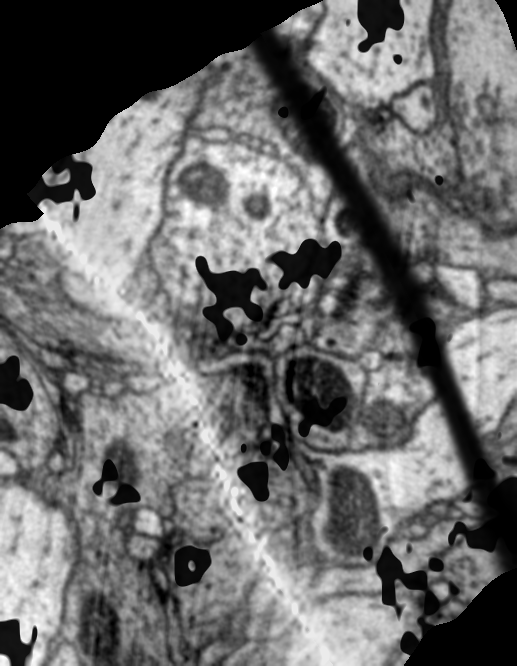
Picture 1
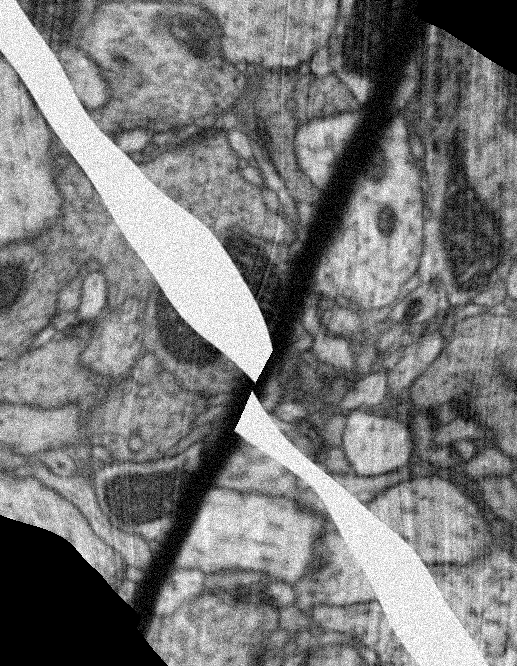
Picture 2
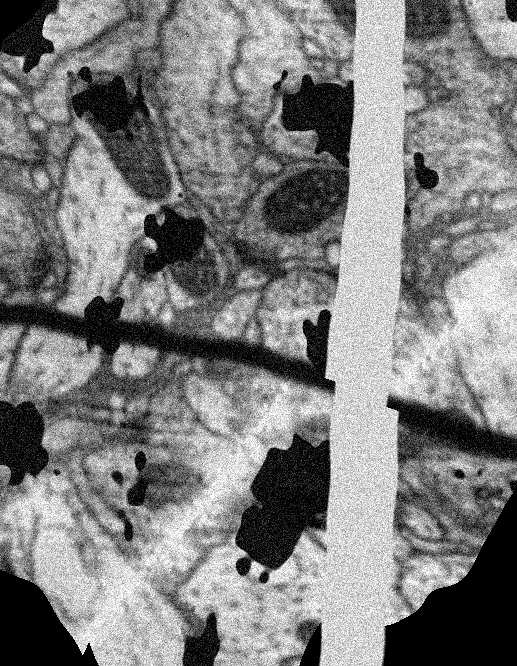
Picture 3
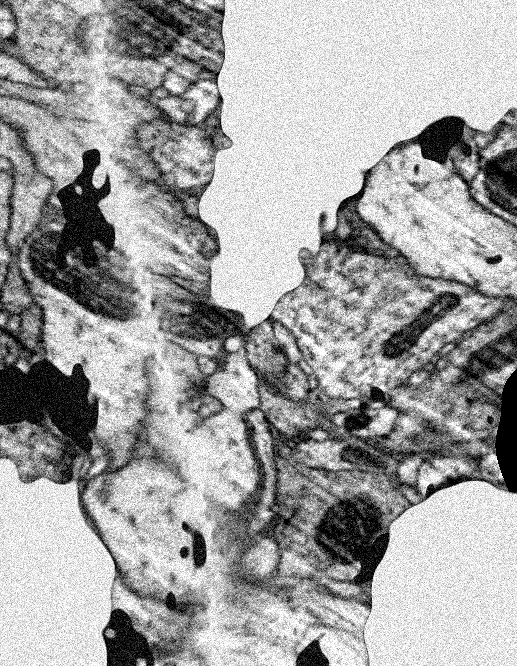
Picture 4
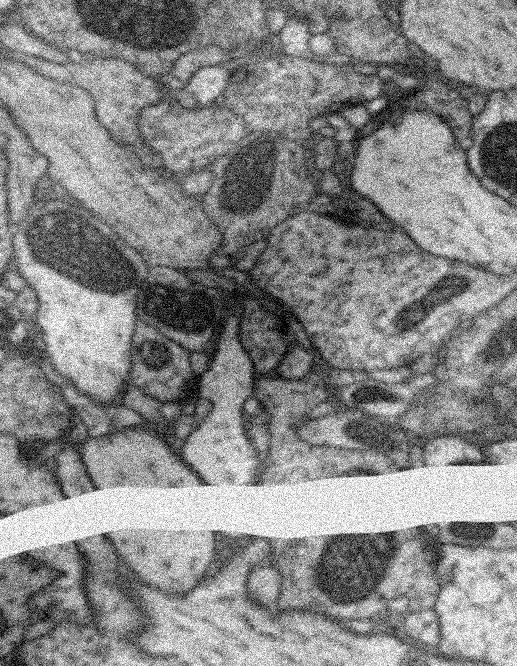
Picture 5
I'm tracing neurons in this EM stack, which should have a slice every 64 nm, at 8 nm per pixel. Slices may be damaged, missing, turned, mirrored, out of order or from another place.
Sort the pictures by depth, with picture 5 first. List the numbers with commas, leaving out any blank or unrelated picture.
5, 4, 3, 2, 1

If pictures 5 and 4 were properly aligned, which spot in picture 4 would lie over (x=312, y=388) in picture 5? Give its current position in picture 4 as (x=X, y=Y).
(x=311, y=413)

